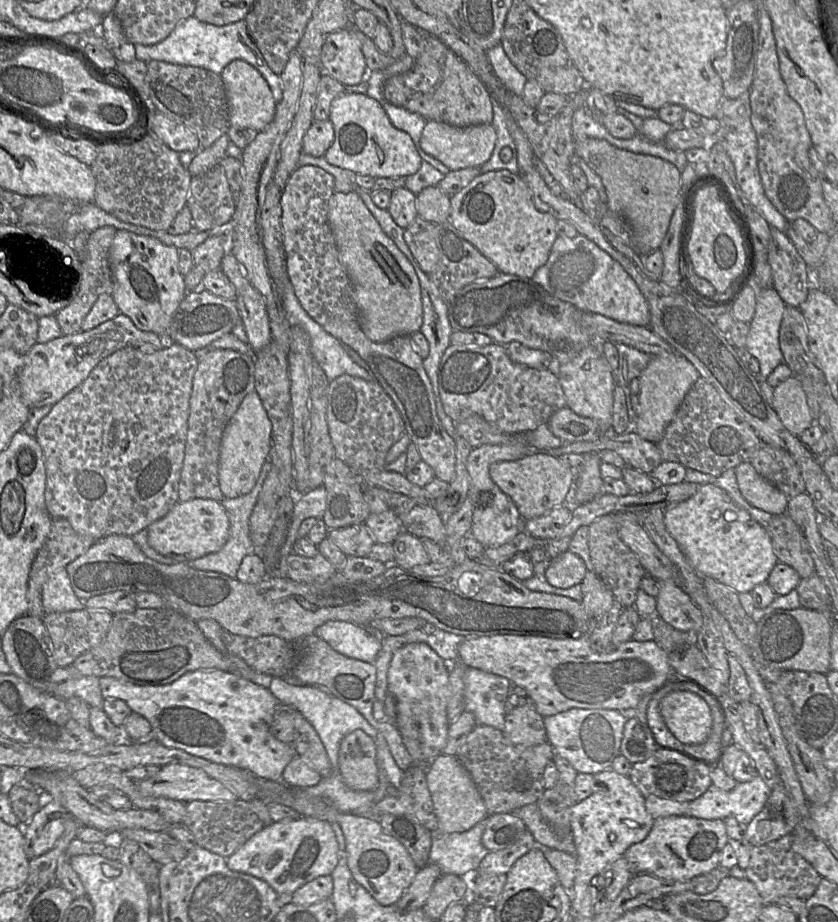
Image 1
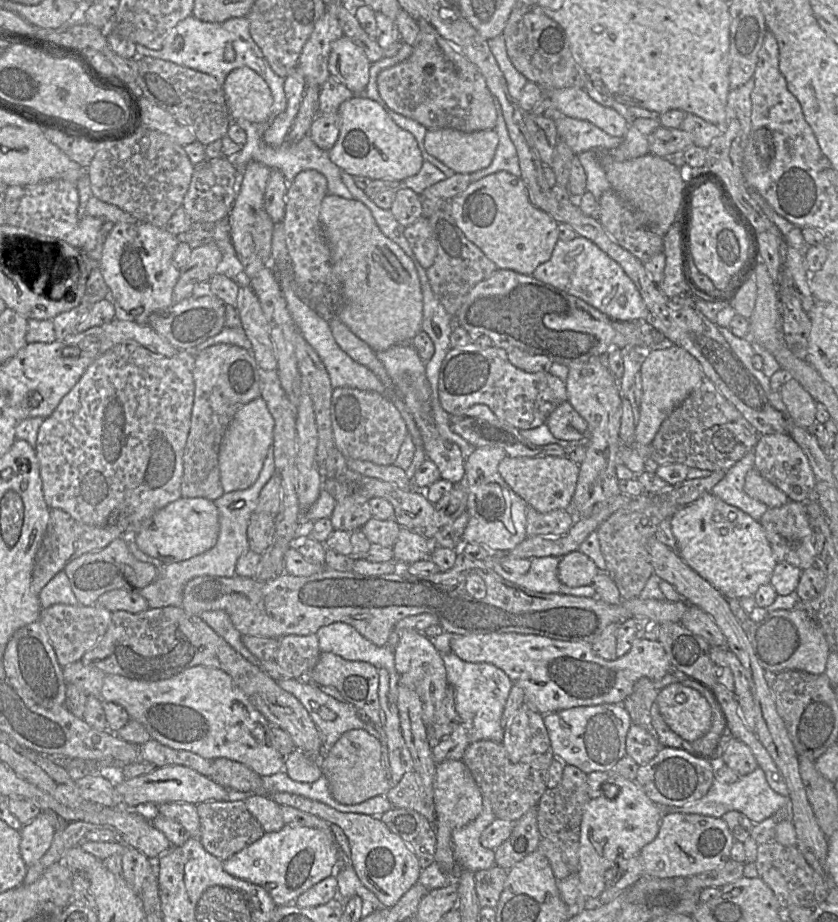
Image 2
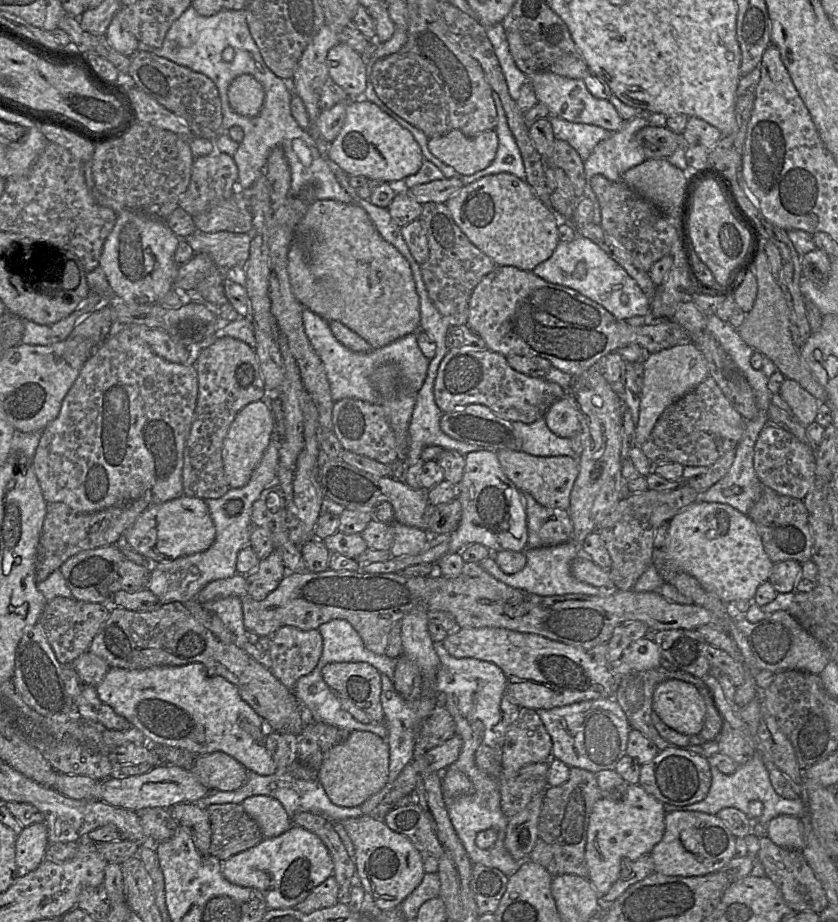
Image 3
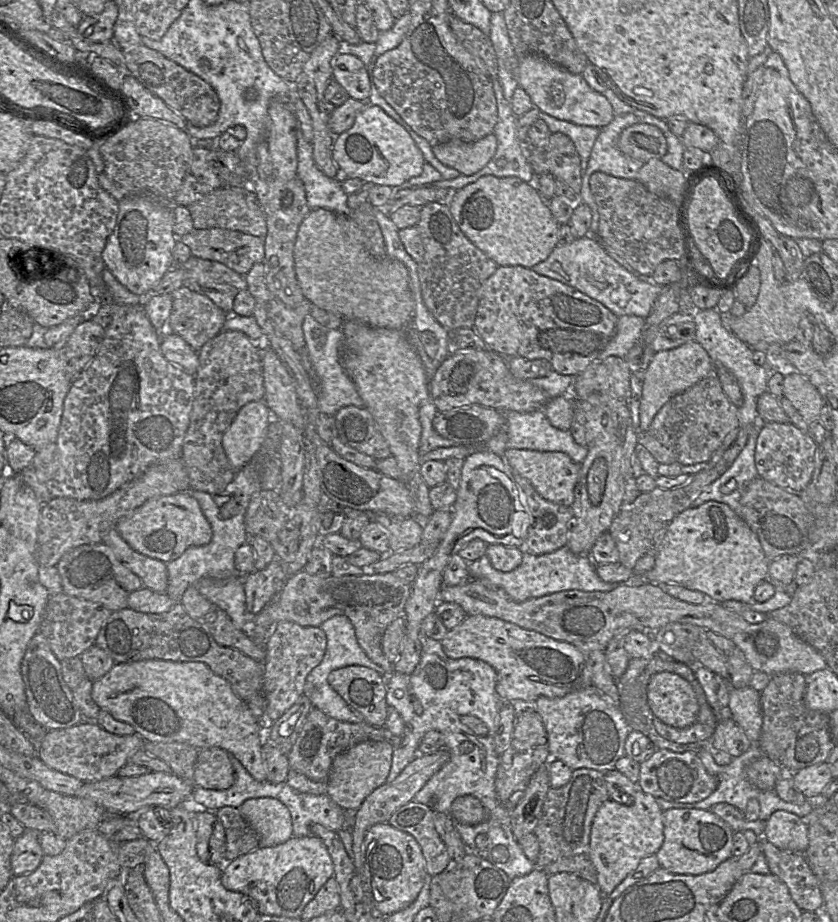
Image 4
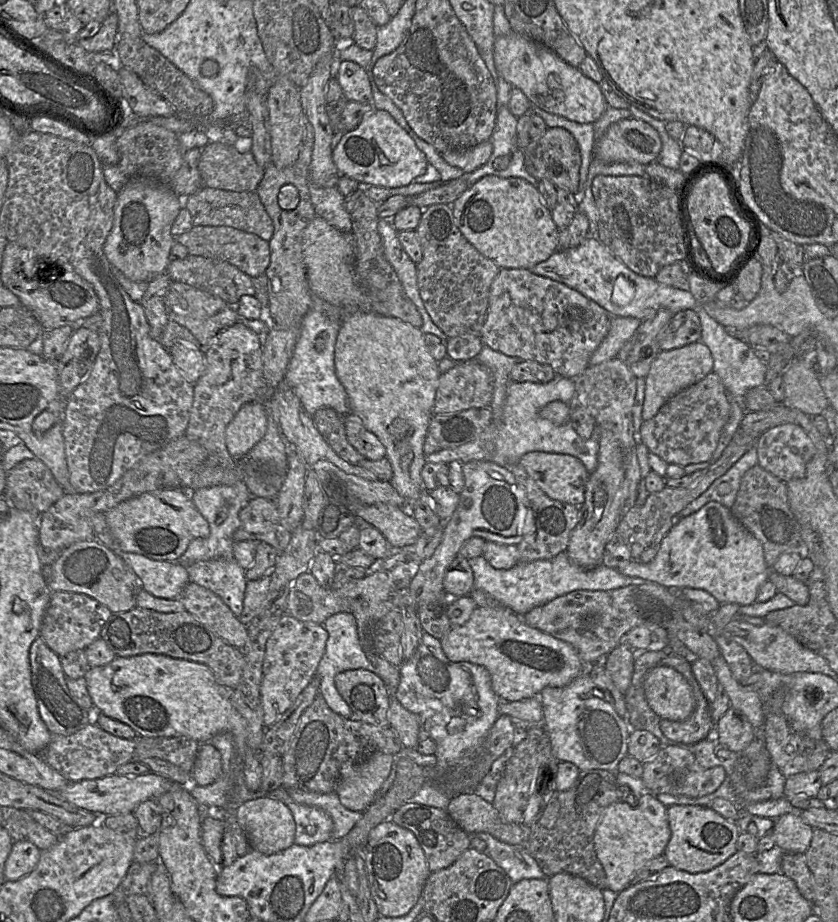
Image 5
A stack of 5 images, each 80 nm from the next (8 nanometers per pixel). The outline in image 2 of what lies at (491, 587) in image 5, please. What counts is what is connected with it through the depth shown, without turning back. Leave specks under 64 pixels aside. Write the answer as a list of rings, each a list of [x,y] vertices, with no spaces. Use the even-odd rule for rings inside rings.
[[[491,554],[490,558],[483,561],[505,580],[529,591],[575,597],[595,597],[595,589],[591,585],[568,587],[560,582],[557,577],[557,568],[561,557],[546,556],[532,558],[529,571],[521,575],[505,571],[499,563],[500,555],[501,554]]]

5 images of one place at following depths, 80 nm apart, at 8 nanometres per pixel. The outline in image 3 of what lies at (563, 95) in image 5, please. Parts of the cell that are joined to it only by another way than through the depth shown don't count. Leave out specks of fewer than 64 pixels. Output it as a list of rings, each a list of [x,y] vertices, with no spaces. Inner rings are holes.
[[[538,72],[528,77],[538,102],[545,104],[551,117],[559,117],[573,123],[592,124],[610,132],[619,130],[624,120],[609,100],[594,97],[583,79],[570,79],[551,72]]]

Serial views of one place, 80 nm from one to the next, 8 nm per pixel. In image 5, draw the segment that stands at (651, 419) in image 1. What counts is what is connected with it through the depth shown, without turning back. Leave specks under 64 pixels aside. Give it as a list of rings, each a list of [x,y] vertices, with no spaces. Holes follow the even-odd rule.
[[[701,341],[669,351],[660,351],[645,377],[645,396],[642,408],[643,421],[653,418],[672,396],[698,383],[710,372],[713,372],[713,358],[709,348]]]

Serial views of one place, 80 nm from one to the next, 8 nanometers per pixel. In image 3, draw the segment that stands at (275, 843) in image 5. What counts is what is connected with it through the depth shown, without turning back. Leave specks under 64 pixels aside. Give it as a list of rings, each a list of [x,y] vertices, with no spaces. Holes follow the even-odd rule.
[[[250,796],[241,804],[245,812],[257,822],[264,838],[277,837],[292,826],[283,805],[272,797]]]

